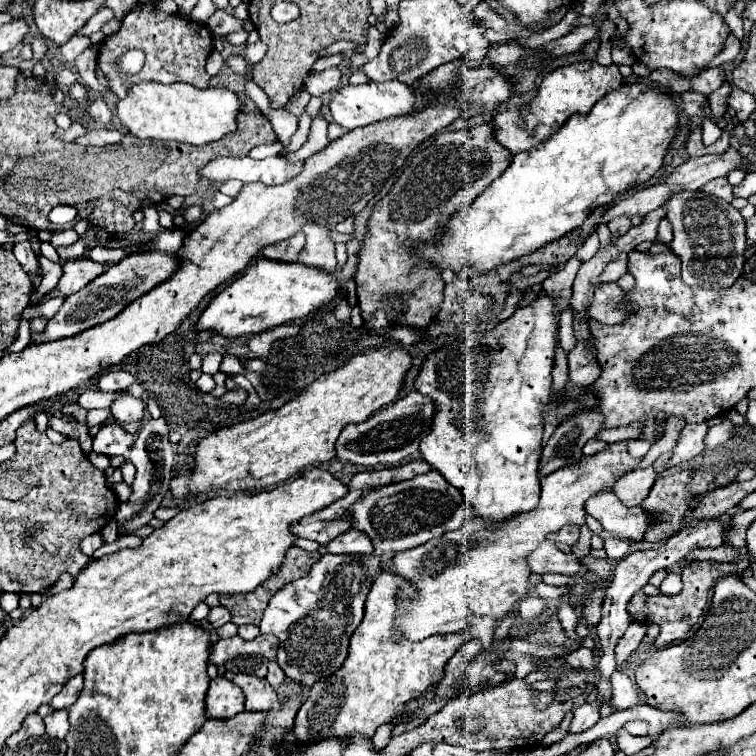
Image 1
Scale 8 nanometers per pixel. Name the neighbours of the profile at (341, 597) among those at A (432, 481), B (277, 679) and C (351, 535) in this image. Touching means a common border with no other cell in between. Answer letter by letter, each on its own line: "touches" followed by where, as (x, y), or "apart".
A: touches (379, 554)
B: touches (280, 668)
C: touches (350, 554)

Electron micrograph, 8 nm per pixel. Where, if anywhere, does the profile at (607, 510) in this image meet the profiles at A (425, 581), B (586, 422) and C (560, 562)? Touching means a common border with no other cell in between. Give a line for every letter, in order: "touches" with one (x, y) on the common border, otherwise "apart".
A: touches (594, 494)
B: apart
C: apart

